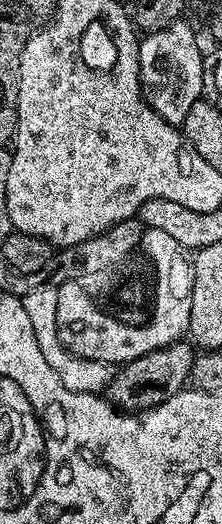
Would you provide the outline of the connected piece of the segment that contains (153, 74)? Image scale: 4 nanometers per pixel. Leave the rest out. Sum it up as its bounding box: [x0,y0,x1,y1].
[140,19,204,126]

